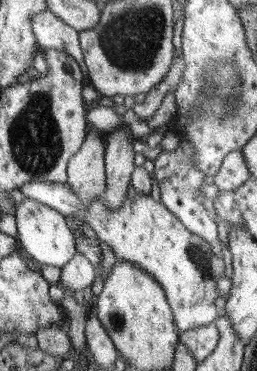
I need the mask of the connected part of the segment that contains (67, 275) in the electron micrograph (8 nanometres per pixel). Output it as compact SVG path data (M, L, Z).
M78 251L72 260L61 269L58 287L80 291L94 284L97 272L95 264Z

